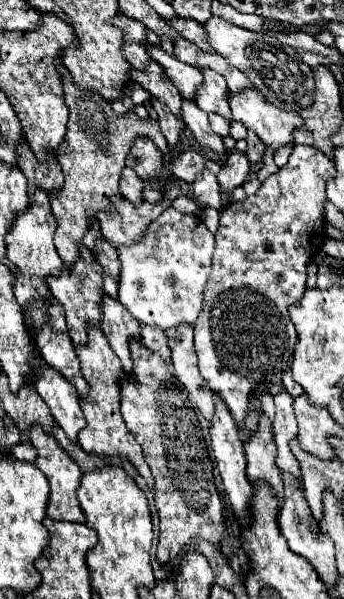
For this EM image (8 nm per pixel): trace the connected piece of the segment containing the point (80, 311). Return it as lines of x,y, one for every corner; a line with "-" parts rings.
84,245
80,251
82,251
82,259
72,267
72,273
68,269
64,269
64,273
60,277
48,279
50,293
64,307
68,333
70,333
70,339
74,345
86,345
90,325
100,327
100,303
104,297
104,269
98,265
94,255

